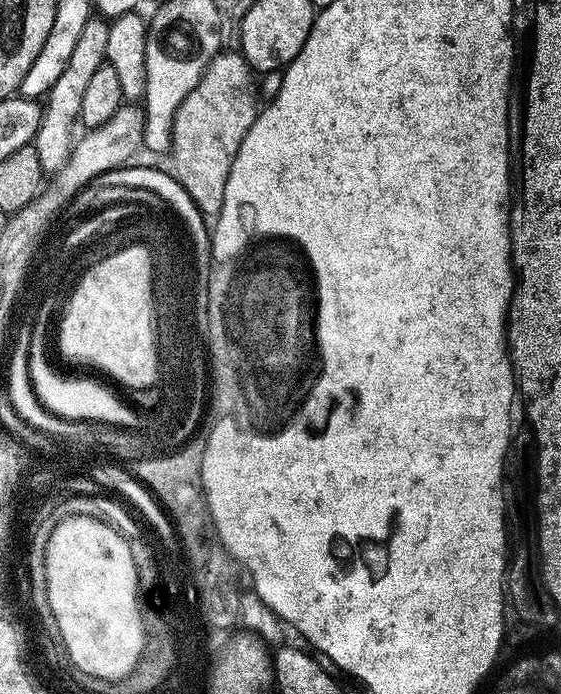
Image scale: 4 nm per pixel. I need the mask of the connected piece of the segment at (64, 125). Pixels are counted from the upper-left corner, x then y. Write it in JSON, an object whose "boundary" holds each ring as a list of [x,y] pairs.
{"boundary":[[[94,14],[83,28],[82,35],[78,38],[78,46],[74,49],[66,70],[58,77],[58,82],[54,82],[54,86],[43,101],[40,125],[34,143],[38,150],[38,162],[42,162],[45,173],[55,174],[67,162],[72,152],[74,143],[72,127],[77,127],[80,119],[80,107],[86,85],[89,84],[92,75],[98,71],[98,66],[102,66],[108,59],[106,45],[109,34],[109,21],[99,14]]]}

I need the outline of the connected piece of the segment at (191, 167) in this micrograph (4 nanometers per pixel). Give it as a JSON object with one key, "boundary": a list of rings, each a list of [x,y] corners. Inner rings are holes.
{"boundary":[[[221,51],[210,62],[210,66],[202,74],[198,86],[182,98],[182,104],[172,119],[172,146],[170,157],[172,177],[190,194],[194,206],[205,218],[215,218],[222,210],[222,198],[226,194],[226,178],[230,178],[230,166],[234,166],[234,158],[238,154],[238,146],[242,146],[242,138],[246,138],[246,130],[256,120],[258,103],[256,104],[256,88],[252,85],[254,73],[252,67],[244,61],[239,51]]]}

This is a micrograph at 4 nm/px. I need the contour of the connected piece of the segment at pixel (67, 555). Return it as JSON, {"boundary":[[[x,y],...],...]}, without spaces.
{"boundary":[[[95,515],[89,518],[68,519],[60,532],[53,535],[53,544],[49,549],[48,577],[52,591],[52,607],[60,619],[62,635],[67,639],[70,656],[76,659],[81,668],[88,668],[95,675],[124,676],[127,668],[132,668],[132,659],[143,654],[143,636],[146,623],[143,620],[145,609],[139,596],[142,575],[136,569],[136,556],[132,548],[123,540],[120,532],[109,531],[109,523],[97,520]]]}

